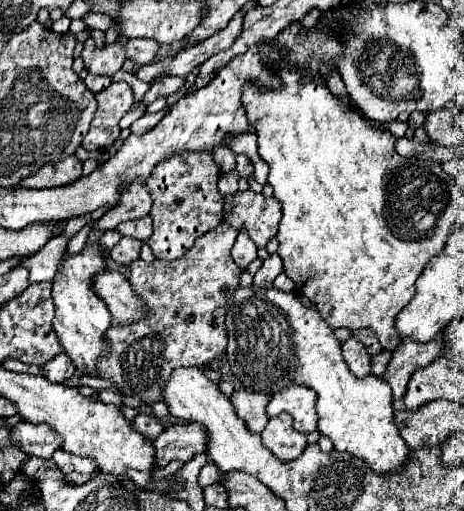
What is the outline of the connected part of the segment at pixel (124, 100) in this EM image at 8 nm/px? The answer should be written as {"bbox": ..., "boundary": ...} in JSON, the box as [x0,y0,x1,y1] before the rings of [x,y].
{"bbox":[82,81,132,151],"boundary":[[[120,81],[120,83],[110,83],[106,89],[96,93],[96,115],[90,123],[90,131],[82,141],[82,147],[86,151],[102,151],[110,145],[120,135],[120,119],[126,115],[126,111],[132,105],[132,89]]]}

